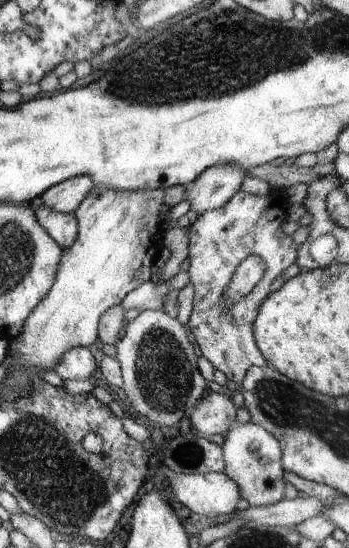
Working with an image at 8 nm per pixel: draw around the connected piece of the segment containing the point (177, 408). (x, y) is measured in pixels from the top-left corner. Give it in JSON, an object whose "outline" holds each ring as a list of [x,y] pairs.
{"outline":[[[162,309],[141,311],[125,325],[123,336],[115,344],[115,359],[120,363],[123,376],[123,386],[118,395],[141,416],[161,427],[172,427],[208,391],[206,379],[198,371],[196,346],[188,340],[186,326]]]}

